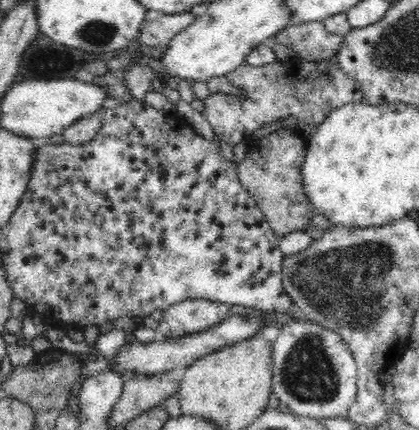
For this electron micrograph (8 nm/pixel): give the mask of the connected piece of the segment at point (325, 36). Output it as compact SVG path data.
M321 21L289 23L287 30L274 33L271 41L291 46L296 56L305 61L333 59L343 47L344 36L329 33Z

